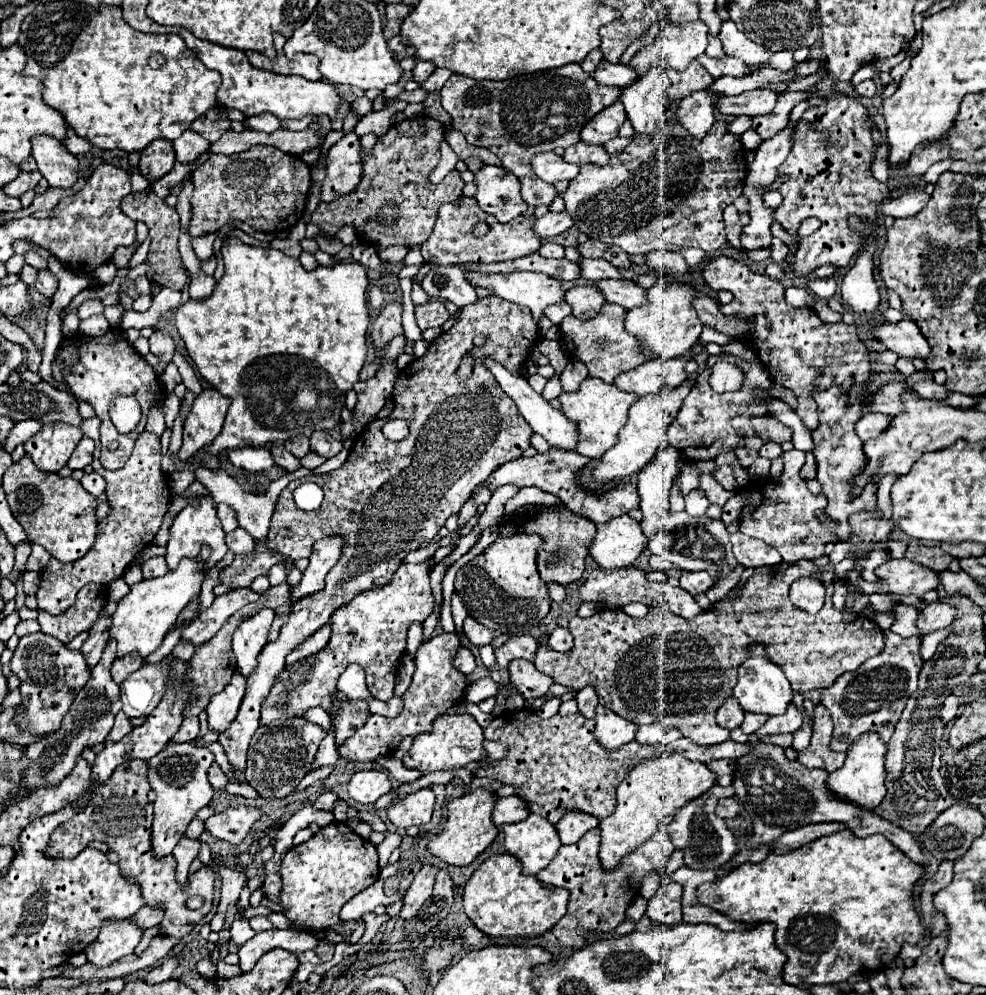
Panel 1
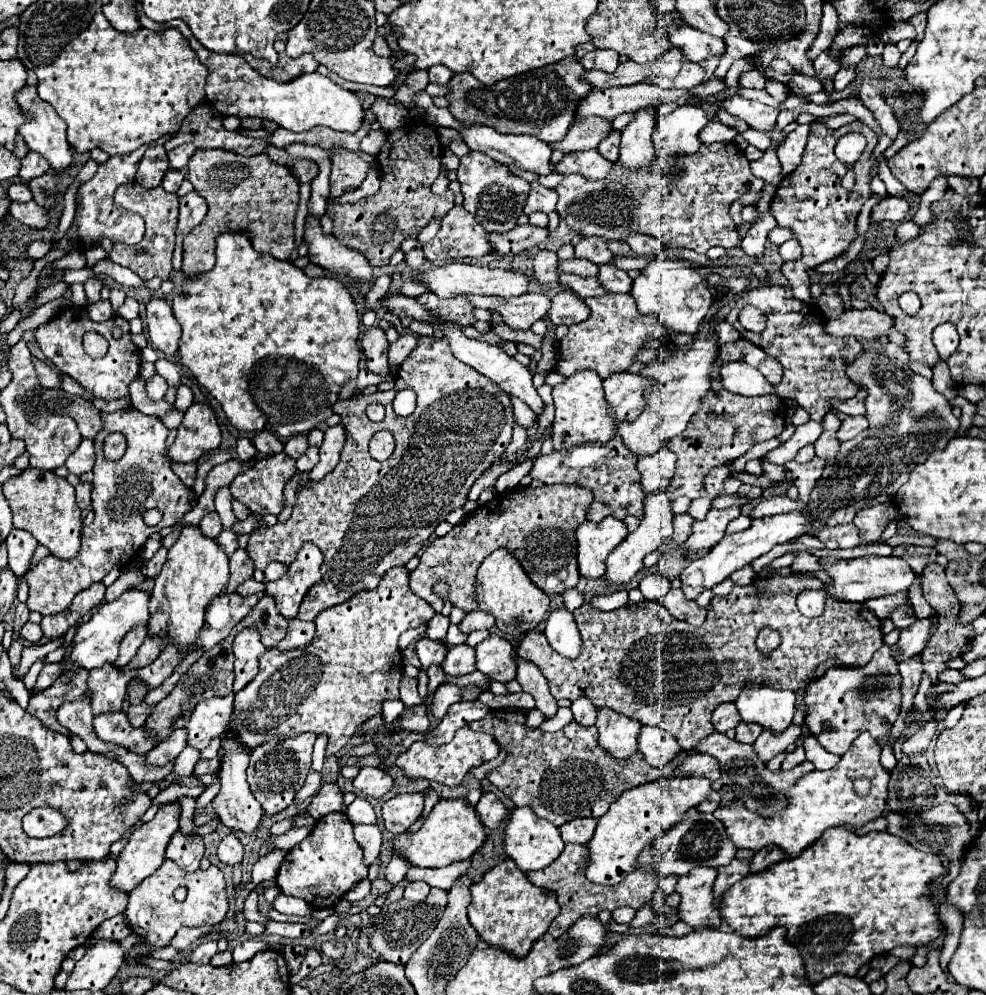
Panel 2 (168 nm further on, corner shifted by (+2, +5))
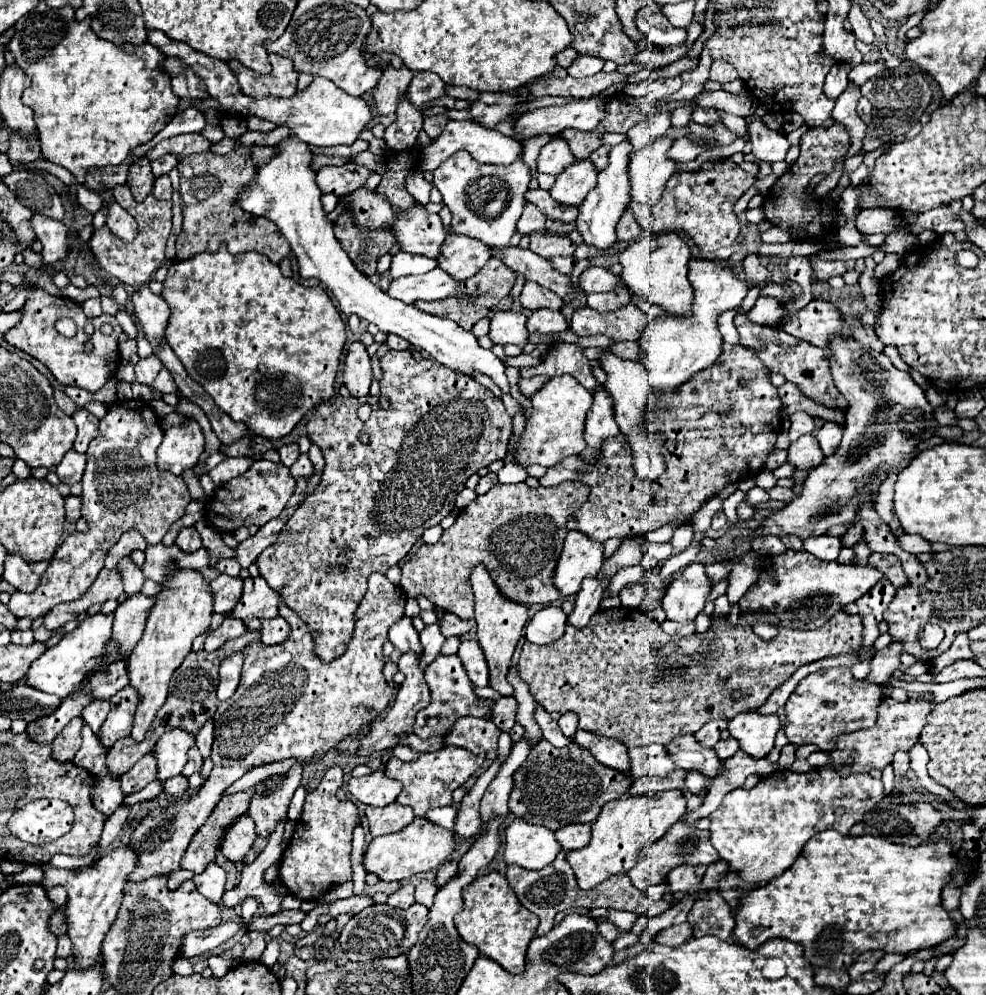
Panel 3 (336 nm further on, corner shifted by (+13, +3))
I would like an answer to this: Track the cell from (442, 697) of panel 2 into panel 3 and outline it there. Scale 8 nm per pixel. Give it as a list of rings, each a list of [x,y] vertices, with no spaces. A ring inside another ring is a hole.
[[[440,655],[426,667],[426,683],[432,693],[432,701],[426,709],[422,709],[414,723],[414,733],[420,739],[430,737],[444,737],[454,727],[454,721],[460,717],[492,717],[492,709],[480,705],[480,697],[474,693],[474,685],[470,685],[466,671],[462,669],[462,663],[458,661],[458,655]]]

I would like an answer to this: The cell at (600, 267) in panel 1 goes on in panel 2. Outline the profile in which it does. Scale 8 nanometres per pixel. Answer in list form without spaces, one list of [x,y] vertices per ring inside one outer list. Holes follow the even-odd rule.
[[[605,263],[599,265],[599,281],[605,289],[609,289],[611,293],[629,293],[631,291],[631,279],[627,275],[627,271],[615,267],[613,263]]]

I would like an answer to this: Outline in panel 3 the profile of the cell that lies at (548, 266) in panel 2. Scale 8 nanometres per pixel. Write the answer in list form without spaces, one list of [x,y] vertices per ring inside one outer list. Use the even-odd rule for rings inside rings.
[[[534,281],[524,283],[520,303],[528,311],[538,311],[538,309],[554,309],[554,311],[558,311],[564,305],[564,301],[558,295],[550,293],[550,289],[544,289]]]

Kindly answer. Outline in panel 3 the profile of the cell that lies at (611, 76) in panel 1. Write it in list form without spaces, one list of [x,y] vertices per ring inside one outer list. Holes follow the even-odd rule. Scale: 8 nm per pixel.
[[[578,55],[572,65],[566,69],[570,77],[590,77],[590,75],[596,75],[598,71],[602,71],[604,67],[604,61],[598,59],[598,57],[590,57],[590,55]]]

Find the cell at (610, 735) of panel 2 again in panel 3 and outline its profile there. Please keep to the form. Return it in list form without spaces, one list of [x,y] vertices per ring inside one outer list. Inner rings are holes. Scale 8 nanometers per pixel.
[[[582,729],[576,731],[574,741],[578,745],[582,745],[584,749],[588,749],[594,755],[594,759],[598,759],[602,765],[616,769],[616,771],[630,773],[628,771],[630,769],[628,751],[620,741],[610,739],[610,737],[600,737],[600,735],[594,735],[590,731],[582,731]]]

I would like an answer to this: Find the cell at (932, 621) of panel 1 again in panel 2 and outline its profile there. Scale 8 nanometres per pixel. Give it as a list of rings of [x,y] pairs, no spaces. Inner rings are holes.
[[[925,617],[925,619],[917,619],[911,627],[901,631],[901,637],[897,641],[897,653],[895,653],[895,647],[893,647],[895,659],[905,661],[905,659],[921,653],[925,649],[927,641],[929,641],[931,627],[933,627],[933,619]]]

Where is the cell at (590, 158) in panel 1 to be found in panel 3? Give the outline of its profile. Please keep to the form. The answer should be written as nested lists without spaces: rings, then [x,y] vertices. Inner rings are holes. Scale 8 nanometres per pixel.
[[[574,161],[566,171],[556,177],[550,195],[568,207],[580,207],[588,191],[596,185],[596,169],[590,161]]]

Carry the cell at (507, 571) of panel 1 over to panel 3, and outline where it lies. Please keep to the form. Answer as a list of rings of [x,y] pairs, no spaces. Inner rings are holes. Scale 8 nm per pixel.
[[[482,565],[474,567],[474,571],[472,571],[472,589],[476,595],[476,605],[474,605],[474,619],[478,625],[476,637],[486,655],[486,663],[488,663],[488,671],[490,671],[490,687],[496,689],[500,695],[512,695],[514,689],[506,681],[506,677],[508,677],[508,669],[512,663],[510,659],[516,649],[516,643],[524,635],[524,625],[528,623],[528,607],[502,597],[502,593],[494,585],[492,577],[488,575],[488,569]]]

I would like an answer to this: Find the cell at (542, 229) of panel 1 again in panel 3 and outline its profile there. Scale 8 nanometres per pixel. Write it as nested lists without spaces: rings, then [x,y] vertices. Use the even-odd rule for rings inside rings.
[[[448,235],[442,243],[442,253],[438,255],[438,267],[450,273],[456,281],[472,277],[490,259],[490,249],[476,239],[462,235]]]

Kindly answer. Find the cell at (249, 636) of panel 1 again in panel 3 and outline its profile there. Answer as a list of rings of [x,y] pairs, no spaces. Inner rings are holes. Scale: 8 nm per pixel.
[[[234,653],[228,659],[222,661],[220,665],[220,679],[218,679],[218,687],[216,687],[216,695],[220,701],[226,701],[234,695],[238,681],[240,681],[240,669],[242,669],[242,653]]]

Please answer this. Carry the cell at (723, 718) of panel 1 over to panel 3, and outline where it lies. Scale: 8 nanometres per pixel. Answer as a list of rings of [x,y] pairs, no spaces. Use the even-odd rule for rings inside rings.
[[[716,719],[716,721],[706,723],[700,731],[696,731],[694,737],[698,739],[698,743],[700,743],[702,747],[714,747],[714,745],[720,741],[720,733],[722,733],[726,727],[728,727],[726,721]]]

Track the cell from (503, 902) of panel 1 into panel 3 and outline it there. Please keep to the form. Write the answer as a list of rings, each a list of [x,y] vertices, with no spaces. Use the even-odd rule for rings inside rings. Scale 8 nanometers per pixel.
[[[496,871],[482,875],[464,889],[462,899],[464,899],[464,909],[454,917],[454,925],[460,937],[466,939],[470,945],[476,945],[484,957],[496,961],[506,971],[522,973],[526,963],[528,943],[536,935],[538,917],[534,917],[534,913],[526,911],[518,903],[506,877],[502,877]]]

